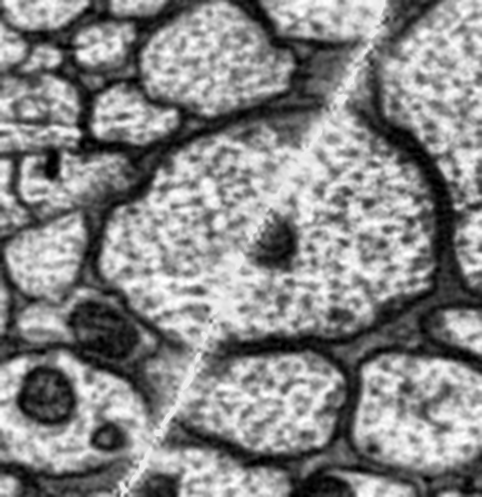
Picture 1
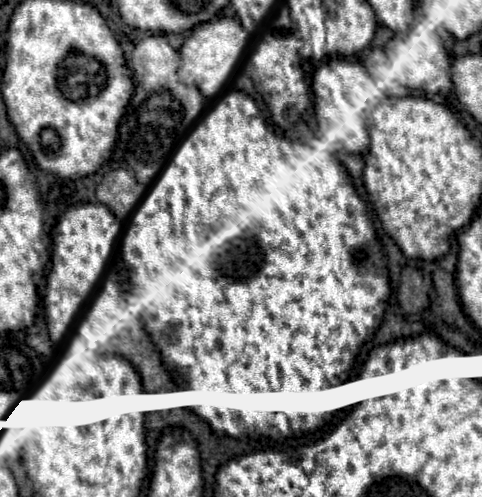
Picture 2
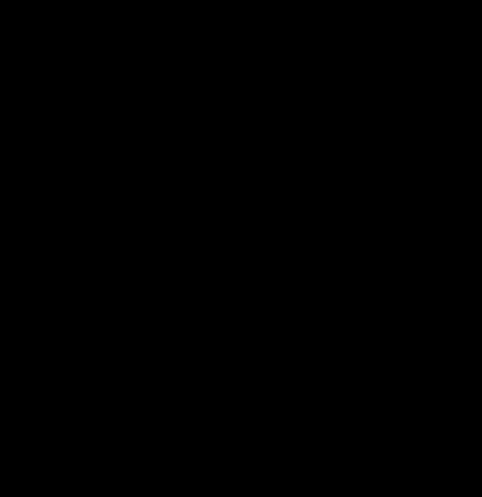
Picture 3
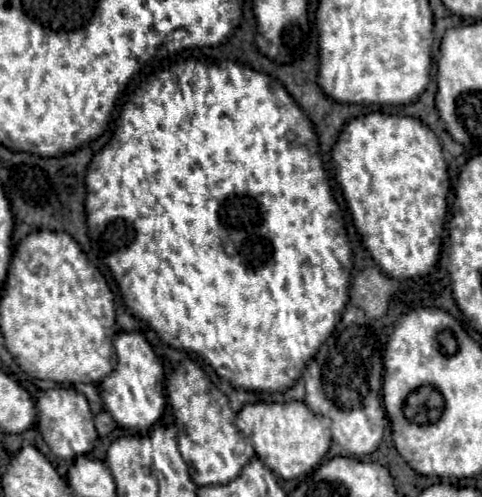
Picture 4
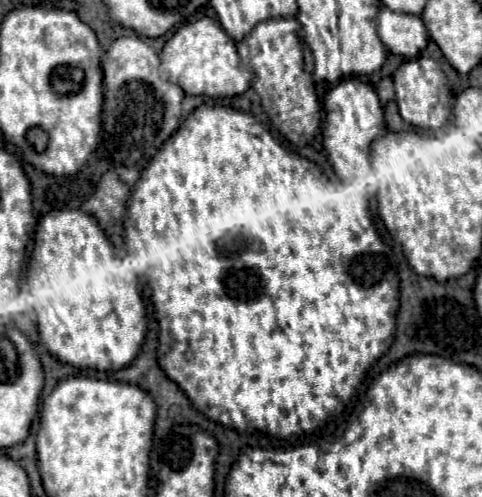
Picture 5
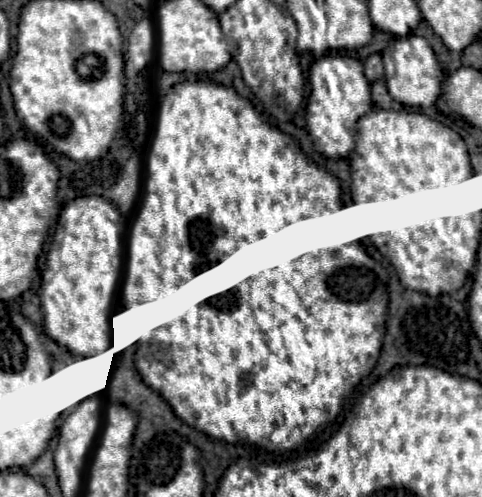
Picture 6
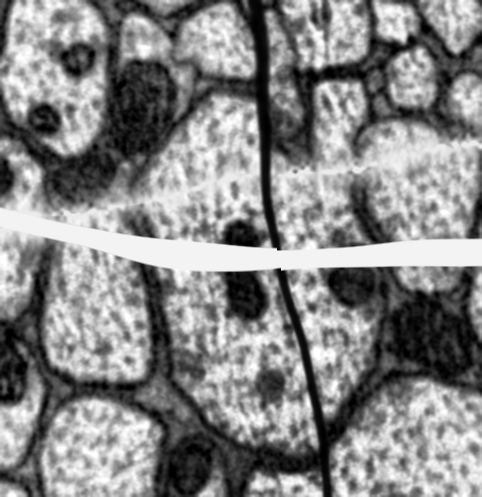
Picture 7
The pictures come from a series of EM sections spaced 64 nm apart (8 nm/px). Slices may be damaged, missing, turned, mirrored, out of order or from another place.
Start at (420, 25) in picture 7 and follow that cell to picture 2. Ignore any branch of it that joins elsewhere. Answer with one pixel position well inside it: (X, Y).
(395, 10)

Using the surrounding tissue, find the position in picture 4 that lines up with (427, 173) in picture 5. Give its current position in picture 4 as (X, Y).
(66, 334)

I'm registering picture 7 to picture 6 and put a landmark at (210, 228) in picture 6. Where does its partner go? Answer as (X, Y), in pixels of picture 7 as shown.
(251, 232)

